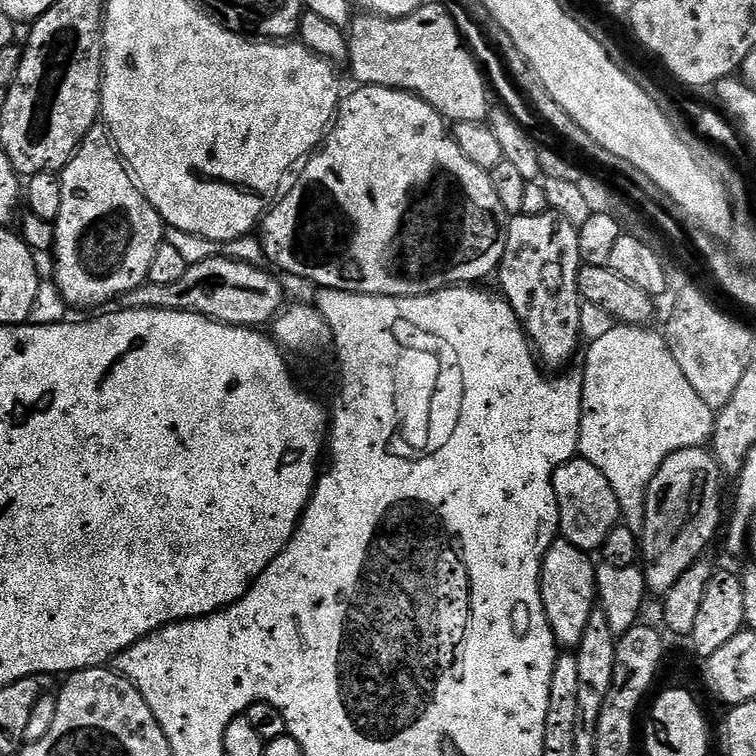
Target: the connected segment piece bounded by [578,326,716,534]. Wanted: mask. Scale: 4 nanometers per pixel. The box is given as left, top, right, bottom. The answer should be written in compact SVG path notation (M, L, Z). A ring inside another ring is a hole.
M615 326L608 334L587 345L588 357L582 371L582 418L580 419L579 455L590 466L598 466L606 474L606 482L618 494L618 506L623 523L637 534L643 533L646 498L658 466L678 450L703 448L712 439L716 416L710 406L698 396L682 369L675 362L665 337L658 331L647 332L644 326Z

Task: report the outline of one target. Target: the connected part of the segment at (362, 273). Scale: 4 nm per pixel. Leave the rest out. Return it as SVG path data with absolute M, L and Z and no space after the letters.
M373 84L356 86L353 89L349 96L347 93L341 99L336 110L336 119L333 120L326 139L317 151L307 157L306 163L299 169L300 177L293 182L292 189L289 192L287 189L277 199L259 225L258 239L264 247L267 263L277 264L282 271L309 280L316 288L326 288L334 292L357 292L360 296L425 296L443 288L472 286L480 282L476 280L486 279L491 272L493 275L504 257L510 217L502 202L498 202L498 193L494 190L491 175L474 162L470 162L466 154L462 154L444 117L438 110L434 110L434 106L430 106L414 93Z

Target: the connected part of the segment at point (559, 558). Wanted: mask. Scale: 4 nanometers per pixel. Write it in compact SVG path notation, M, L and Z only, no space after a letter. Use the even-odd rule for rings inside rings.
M558 538L550 546L540 563L540 593L542 606L546 610L546 618L550 622L550 630L554 634L557 645L564 650L575 650L582 642L582 634L586 634L586 622L590 622L590 614L598 606L596 595L596 569L592 564L593 557L570 541Z

